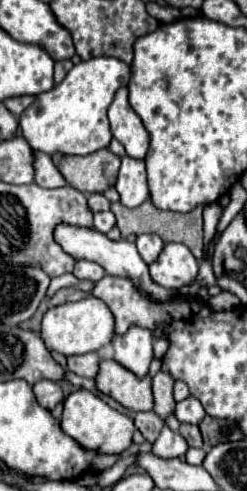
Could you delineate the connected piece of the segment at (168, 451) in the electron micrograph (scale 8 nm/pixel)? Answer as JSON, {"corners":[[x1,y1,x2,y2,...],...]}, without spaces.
{"corners":[[167,425,163,427,161,435,159,435,157,441,153,443,153,453,155,453,157,457,163,457,163,459,183,457,183,455,187,453,187,449,189,449,187,441,185,441,179,433,171,431]]}

